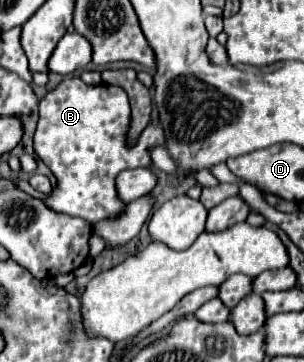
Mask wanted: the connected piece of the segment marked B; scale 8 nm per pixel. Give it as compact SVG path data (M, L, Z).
M65 78L39 102L39 122L33 138L37 156L53 170L57 188L45 204L57 212L79 216L91 224L117 216L123 202L117 198L115 176L127 168L151 166L147 148L163 144L163 128L153 120L133 146L127 144L131 108L128 95L119 86L89 86L81 78Z

